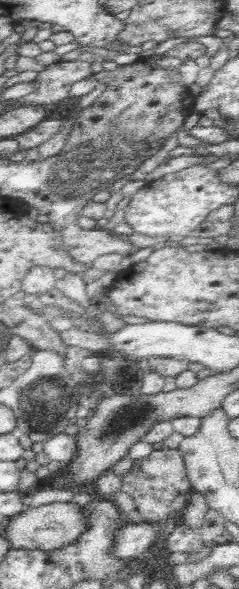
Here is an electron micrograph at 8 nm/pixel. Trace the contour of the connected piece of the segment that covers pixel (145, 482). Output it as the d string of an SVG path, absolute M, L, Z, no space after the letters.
M166 446L153 450L147 457L134 460L133 464L121 478L120 490L132 496L137 511L140 512L146 522L164 523L170 516L170 504L178 495L185 494L192 489L189 482L181 451L169 449Z

